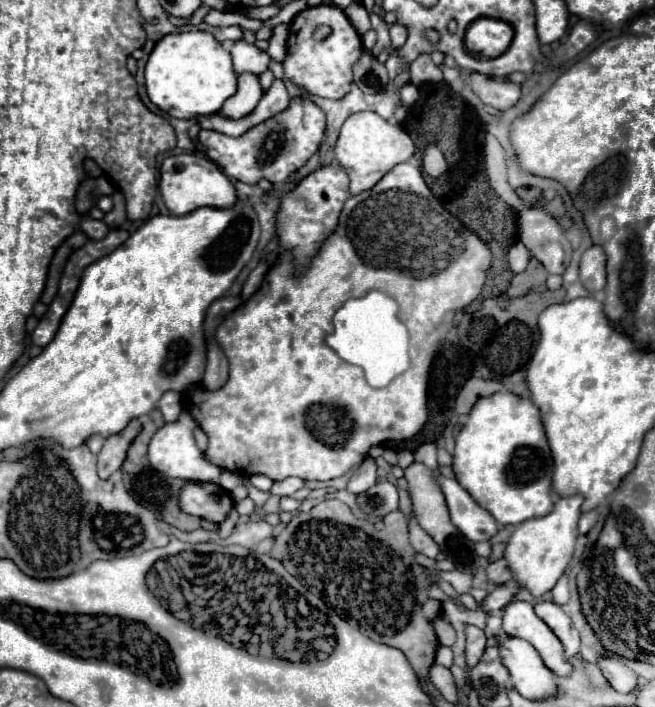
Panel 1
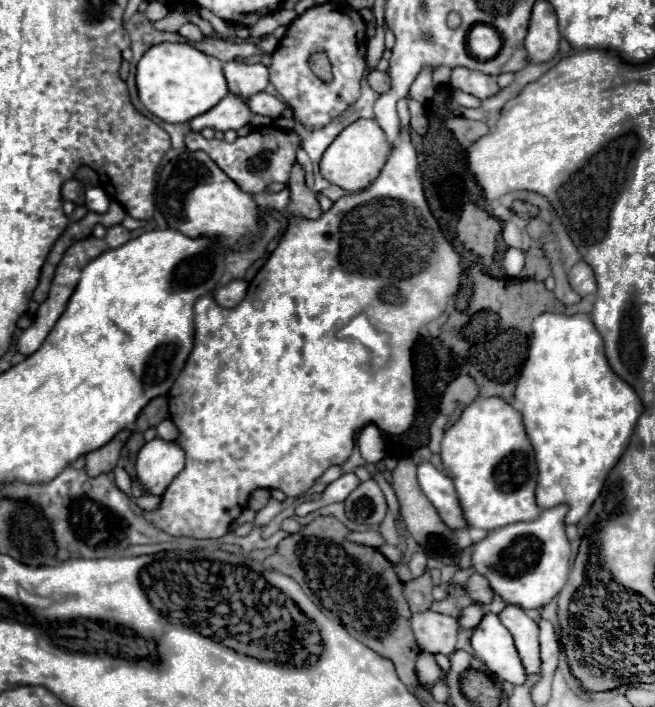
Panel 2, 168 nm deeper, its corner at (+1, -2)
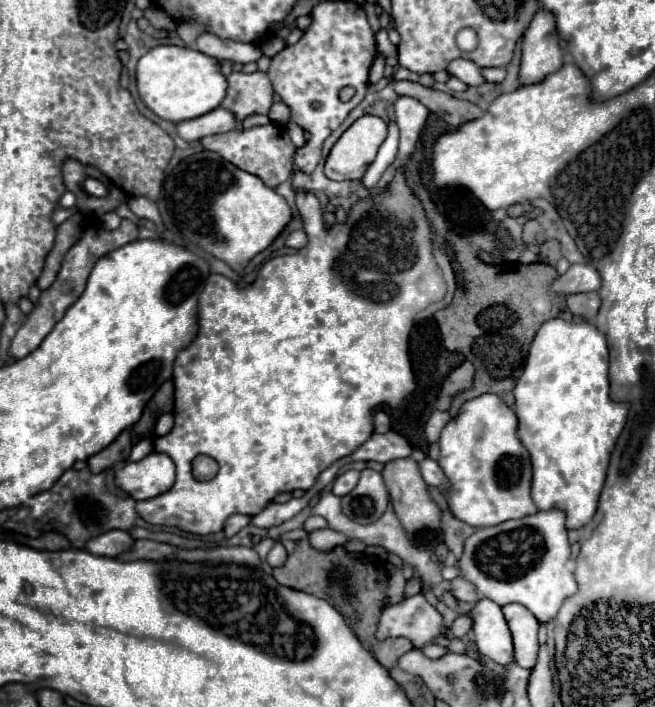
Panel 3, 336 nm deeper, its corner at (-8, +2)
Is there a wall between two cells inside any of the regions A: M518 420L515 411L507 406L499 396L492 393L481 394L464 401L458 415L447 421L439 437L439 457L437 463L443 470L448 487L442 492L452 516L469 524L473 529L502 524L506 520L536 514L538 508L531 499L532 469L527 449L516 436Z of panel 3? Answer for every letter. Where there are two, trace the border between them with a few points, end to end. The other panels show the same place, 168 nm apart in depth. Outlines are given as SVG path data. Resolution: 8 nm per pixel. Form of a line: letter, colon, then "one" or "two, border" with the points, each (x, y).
A: one

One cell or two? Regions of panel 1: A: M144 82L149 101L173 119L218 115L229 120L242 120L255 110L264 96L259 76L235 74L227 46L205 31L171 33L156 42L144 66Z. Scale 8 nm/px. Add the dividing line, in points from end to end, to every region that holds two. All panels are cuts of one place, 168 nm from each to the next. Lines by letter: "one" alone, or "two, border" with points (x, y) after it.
A: two, border (238, 75), (236, 90), (218, 108), (215, 112), (216, 114)

